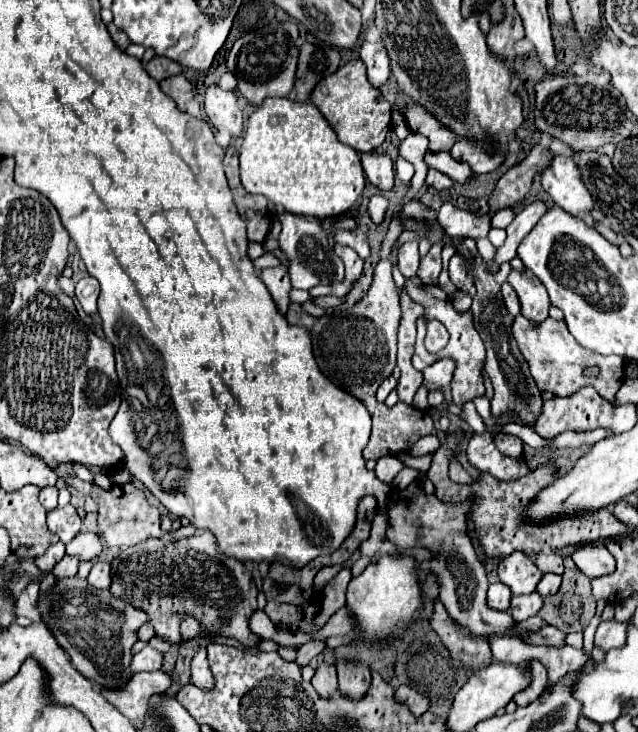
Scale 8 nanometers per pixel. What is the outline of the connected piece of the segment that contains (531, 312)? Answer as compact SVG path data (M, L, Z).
M512 270L508 282L520 298L522 316L528 318L530 322L544 322L548 318L548 308L550 308L550 298L544 284L530 270L524 272Z

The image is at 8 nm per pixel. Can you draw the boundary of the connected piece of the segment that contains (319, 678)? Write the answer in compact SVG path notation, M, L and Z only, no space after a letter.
M322 664L322 666L318 666L316 674L312 676L312 686L318 690L320 696L330 698L338 690L336 666L334 664Z

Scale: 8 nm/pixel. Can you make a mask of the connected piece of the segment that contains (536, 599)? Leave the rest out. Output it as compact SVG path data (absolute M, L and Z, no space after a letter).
M532 592L526 596L514 596L510 604L510 614L516 622L522 622L530 616L536 616L540 608L542 608L542 596L538 592Z

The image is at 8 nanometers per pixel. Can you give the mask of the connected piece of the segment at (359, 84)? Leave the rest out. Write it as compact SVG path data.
M352 60L346 66L338 68L332 76L324 78L312 92L310 100L318 110L328 118L328 124L336 132L338 140L346 146L352 146L356 152L376 150L390 130L390 102L380 94L378 88L370 86L366 78L366 68L360 60Z

